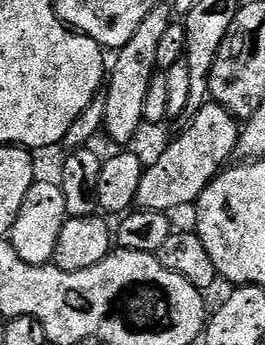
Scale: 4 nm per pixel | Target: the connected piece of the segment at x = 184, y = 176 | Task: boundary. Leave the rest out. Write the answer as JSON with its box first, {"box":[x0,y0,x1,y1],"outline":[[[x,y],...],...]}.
{"box":[136,102,241,214],"outline":[[[208,102],[192,120],[191,125],[156,158],[146,165],[141,178],[141,190],[137,192],[136,205],[145,210],[157,210],[168,214],[174,208],[194,205],[200,194],[213,183],[216,176],[228,167],[235,156],[235,147],[241,135],[240,121],[228,108]]]}

